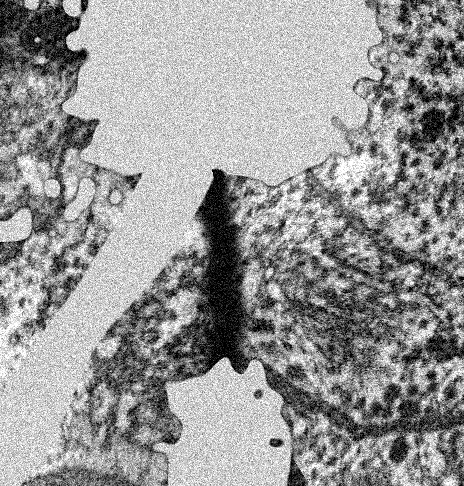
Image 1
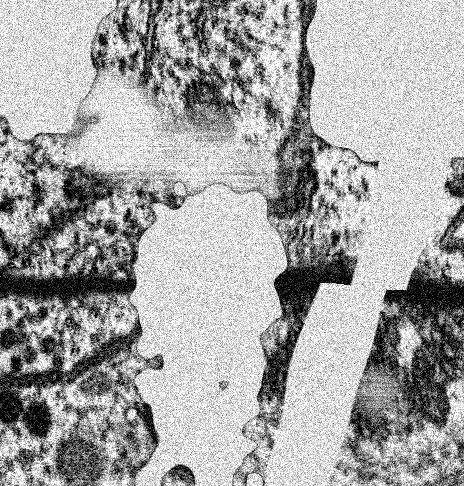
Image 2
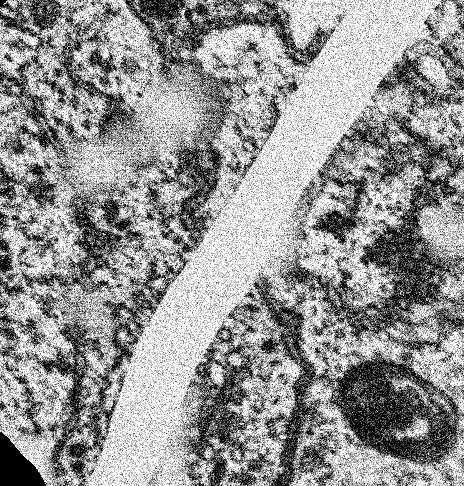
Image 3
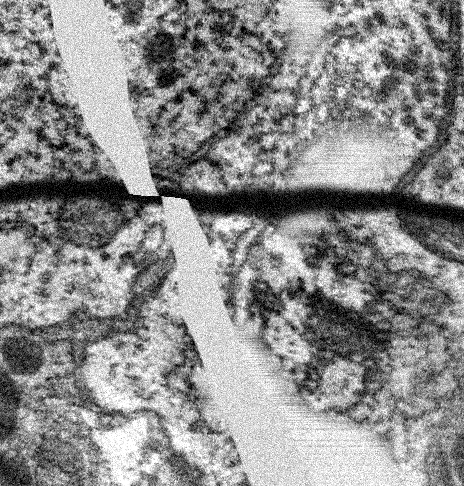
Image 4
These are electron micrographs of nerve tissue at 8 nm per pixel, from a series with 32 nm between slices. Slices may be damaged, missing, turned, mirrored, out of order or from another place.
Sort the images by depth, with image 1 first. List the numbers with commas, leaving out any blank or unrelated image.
1, 4, 3, 2

